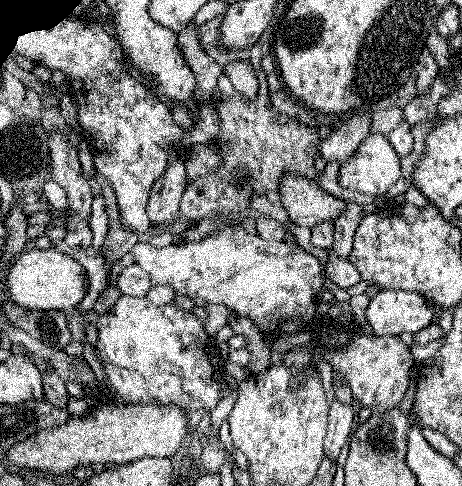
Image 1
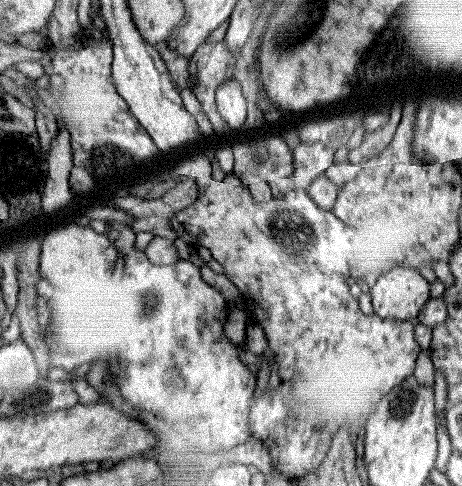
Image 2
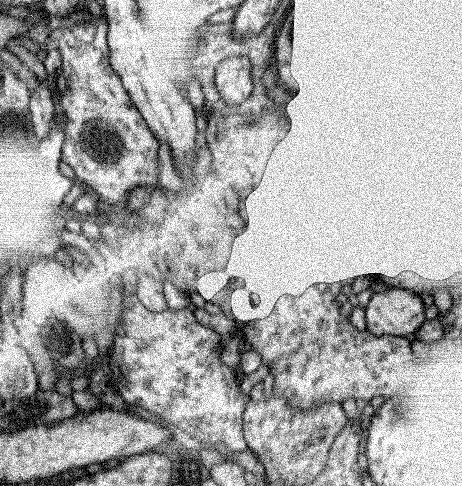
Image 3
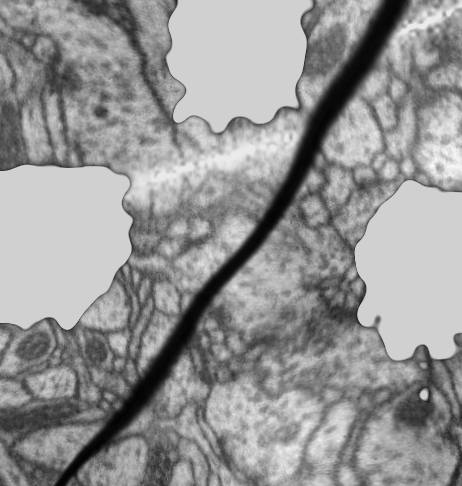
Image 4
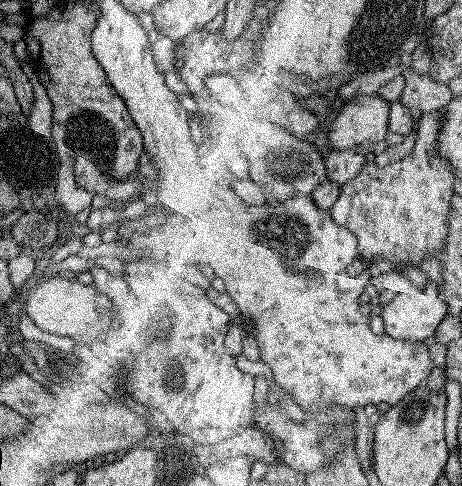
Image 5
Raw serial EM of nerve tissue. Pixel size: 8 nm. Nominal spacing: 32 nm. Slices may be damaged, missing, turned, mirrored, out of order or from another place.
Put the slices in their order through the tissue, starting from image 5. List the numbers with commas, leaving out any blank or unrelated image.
5, 2, 3, 4, 1

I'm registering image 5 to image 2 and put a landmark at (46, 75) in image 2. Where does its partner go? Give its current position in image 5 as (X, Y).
(23, 39)

